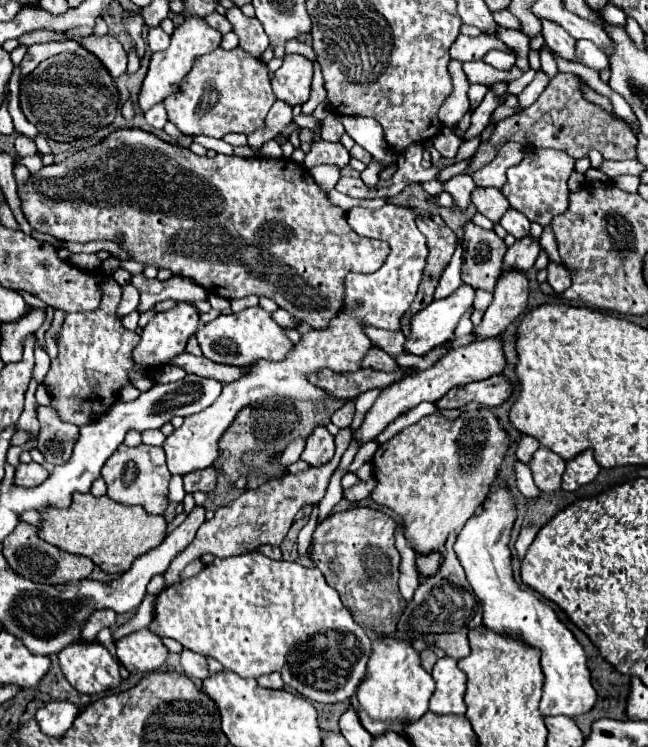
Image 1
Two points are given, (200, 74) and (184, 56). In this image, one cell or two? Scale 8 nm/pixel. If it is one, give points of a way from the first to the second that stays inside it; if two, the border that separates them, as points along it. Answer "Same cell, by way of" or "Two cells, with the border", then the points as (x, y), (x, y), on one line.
Two cells, with the border (163, 103), (168, 96), (178, 92), (181, 81), (190, 73), (195, 61), (200, 56), (214, 52), (214, 50), (220, 47)

